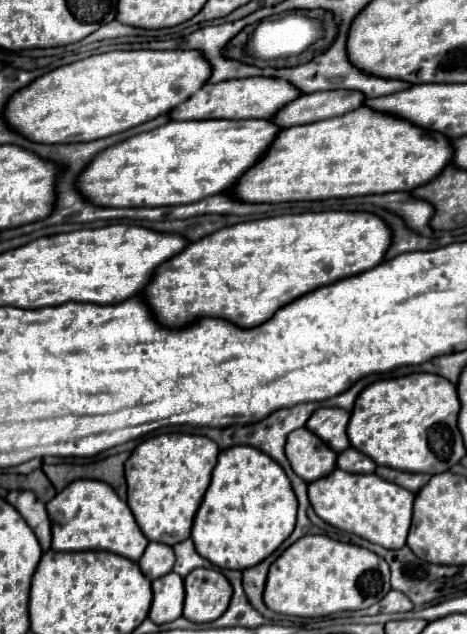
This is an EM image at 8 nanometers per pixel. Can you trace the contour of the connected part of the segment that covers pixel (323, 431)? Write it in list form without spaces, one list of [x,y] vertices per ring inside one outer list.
[[[317,408],[317,412],[313,412],[307,420],[307,428],[321,436],[321,440],[325,440],[325,444],[329,444],[335,452],[343,452],[351,446],[345,434],[349,418],[351,414],[341,408]]]

